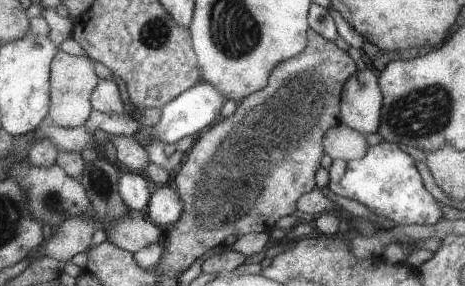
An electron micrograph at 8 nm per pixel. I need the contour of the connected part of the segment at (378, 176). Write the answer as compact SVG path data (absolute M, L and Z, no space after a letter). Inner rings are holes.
M384 141L369 145L368 152L359 159L333 160L328 172L328 188L333 193L355 199L363 203L373 215L387 217L398 225L433 225L443 215L441 205L425 189L415 161L395 143Z

